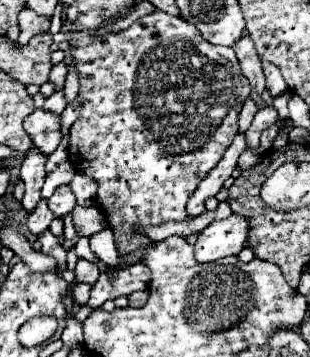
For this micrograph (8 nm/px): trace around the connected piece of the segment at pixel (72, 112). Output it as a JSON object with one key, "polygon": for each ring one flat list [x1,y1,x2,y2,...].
{"polygon":[[75,99,72,103,66,106,65,110,61,114,61,132,63,136,69,134,70,127,79,117,81,107,82,105,79,100]]}

